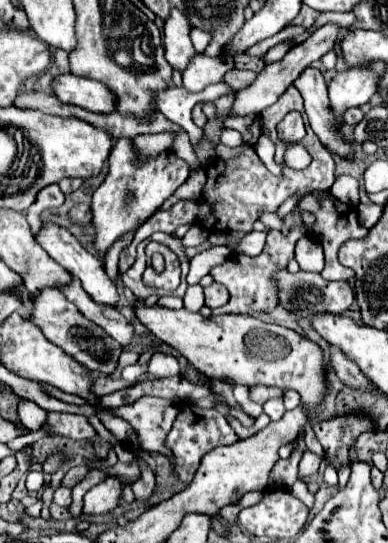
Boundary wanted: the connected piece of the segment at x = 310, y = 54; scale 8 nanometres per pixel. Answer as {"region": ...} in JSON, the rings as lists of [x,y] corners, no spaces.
{"region":[[[328,22],[328,24],[320,26],[318,30],[314,30],[314,34],[308,36],[308,40],[304,40],[304,42],[298,44],[298,46],[294,46],[282,60],[268,64],[268,66],[256,76],[256,80],[254,80],[248,88],[244,88],[244,90],[240,90],[240,92],[236,94],[236,100],[234,100],[234,106],[232,106],[230,116],[232,116],[232,114],[238,114],[238,116],[260,114],[266,106],[272,106],[272,104],[284,94],[284,90],[296,80],[296,76],[302,74],[304,68],[308,68],[314,60],[322,58],[328,50],[334,48],[334,44],[336,44],[336,40],[338,40],[338,28],[340,28],[340,26],[336,26],[334,22]]]}

